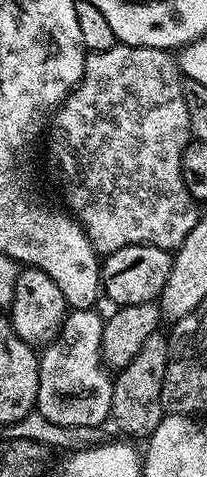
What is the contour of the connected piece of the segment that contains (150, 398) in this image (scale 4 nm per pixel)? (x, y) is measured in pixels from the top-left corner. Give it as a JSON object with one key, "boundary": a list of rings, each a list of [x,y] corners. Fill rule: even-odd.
{"boundary":[[[157,330],[142,342],[142,350],[134,354],[134,362],[130,366],[119,369],[115,373],[112,385],[111,419],[128,436],[147,438],[154,434],[166,413],[162,406],[162,382],[166,378],[166,362],[168,361],[168,336]]]}

